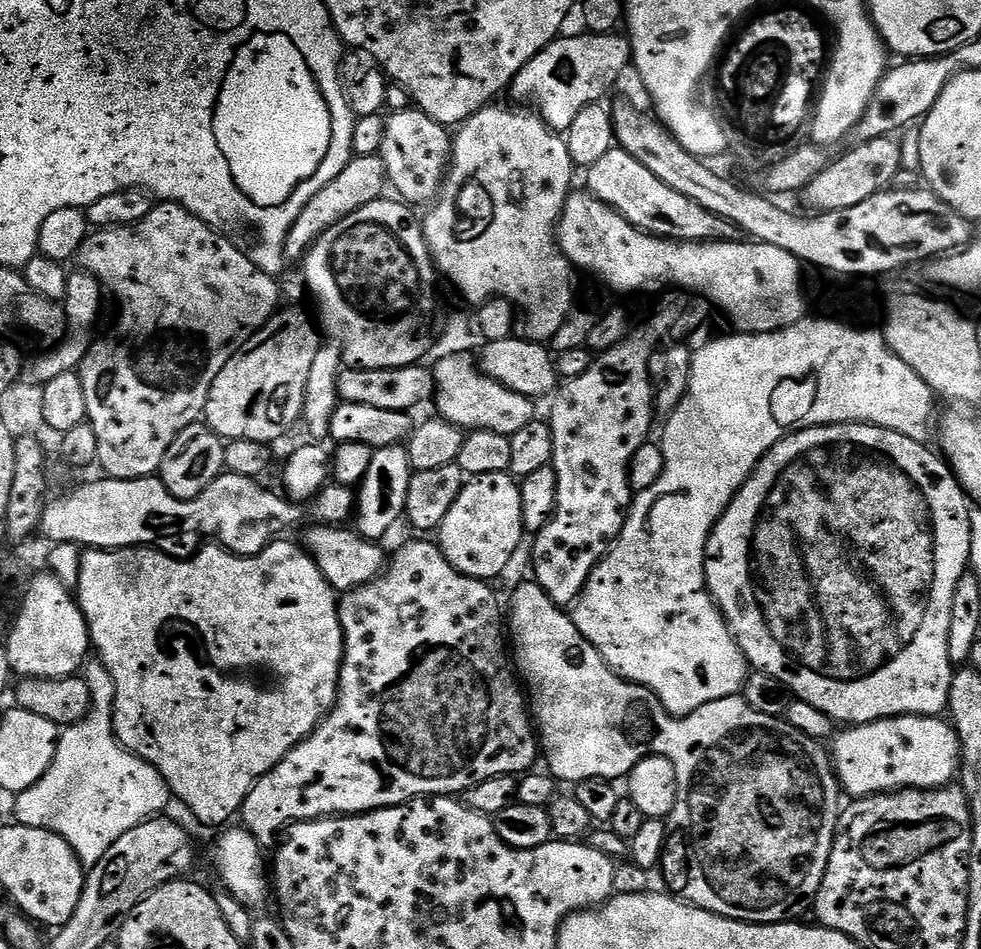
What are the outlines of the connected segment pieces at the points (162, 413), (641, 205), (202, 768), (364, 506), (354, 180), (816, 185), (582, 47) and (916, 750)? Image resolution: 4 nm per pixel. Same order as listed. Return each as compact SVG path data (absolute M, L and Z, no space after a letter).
M167 202L157 203L142 218L142 222L122 226L121 228L98 228L89 231L87 238L82 242L78 253L79 267L100 279L104 285L107 295L116 299L120 309L116 312L116 321L108 332L105 340L100 340L84 356L80 368L78 364L78 375L81 382L82 394L86 396L86 410L88 411L87 423L91 424L94 434L98 438L98 454L96 455L99 467L104 467L109 477L114 480L137 480L143 476L159 473L160 463L170 450L174 438L186 426L197 423L204 415L204 403L208 397L210 386L214 378L222 370L222 366L233 352L237 351L238 345L249 334L256 331L271 317L275 316L280 304L280 288L277 281L267 276L258 265L252 261L251 255L244 252L232 240L227 240L222 233L216 232L213 225L202 222L190 210L186 210L180 204L169 204Z
M612 148L610 154L605 154L600 161L594 162L594 166L586 169L586 176L587 191L622 214L635 228L651 236L663 236L677 242L736 242L741 239L742 233L736 225L706 210L706 206L698 206L694 198L670 190L658 174L650 174L650 170L646 170L646 166L624 148Z
M280 538L256 556L238 556L235 552L229 552L227 547L219 546L202 549L193 560L175 560L175 555L157 552L154 548L88 550L80 558L74 595L88 623L91 647L100 663L110 672L110 678L114 678L116 697L112 728L122 747L150 762L150 766L154 766L168 783L169 793L175 799L177 796L192 811L193 818L208 828L223 829L229 823L227 820L243 809L250 789L266 773L274 770L274 766L278 766L278 762L282 762L294 746L301 744L336 704L340 663L344 657L338 593L322 570L318 570L307 551L299 543L296 544L291 544L288 538Z
M395 444L373 451L370 466L361 478L354 496L354 528L360 536L367 540L383 541L383 536L402 520L406 506L406 490L410 490L412 473L407 447Z
M353 156L352 161L342 170L342 174L338 174L338 178L333 178L331 182L326 182L326 186L322 186L322 190L318 190L318 194L310 198L302 214L298 214L298 222L294 222L284 243L285 261L303 261L309 248L314 247L316 240L326 229L342 222L342 218L354 214L354 210L362 210L362 206L381 199L385 195L387 184L386 166L379 156Z
M879 136L869 144L858 144L849 147L845 156L833 159L804 189L803 199L808 199L809 209L821 212L837 212L850 206L858 206L858 202L866 202L866 198L874 198L874 194L885 191L895 181L896 175L905 167L904 152L900 144L892 136Z
M568 35L550 41L538 55L530 58L510 85L510 93L516 99L513 101L531 106L555 132L561 134L567 133L570 122L574 122L586 106L603 101L604 92L610 91L619 82L620 72L627 68L629 71L632 64L632 45L623 35Z
M891 716L885 720L875 720L869 724L854 724L841 727L830 740L830 759L836 778L840 781L841 789L847 795L849 792L849 797L852 798L879 796L882 792L898 792L901 788L943 788L953 783L960 767L960 742L953 725L940 716Z

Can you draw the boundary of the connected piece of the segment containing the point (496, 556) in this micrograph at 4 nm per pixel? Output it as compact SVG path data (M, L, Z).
M508 472L478 474L465 479L462 494L458 494L454 506L450 506L450 514L446 514L438 529L438 543L450 566L485 582L495 581L495 576L507 570L516 547L524 539L522 494L517 477Z

